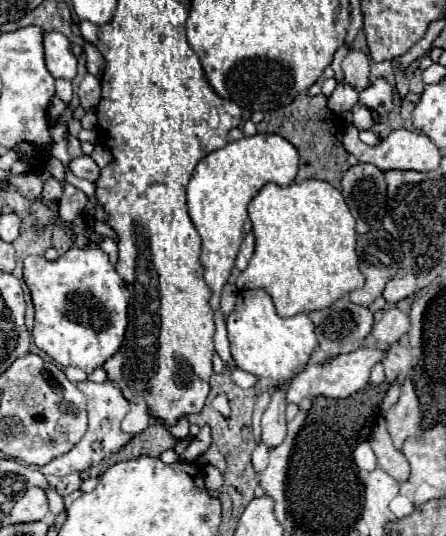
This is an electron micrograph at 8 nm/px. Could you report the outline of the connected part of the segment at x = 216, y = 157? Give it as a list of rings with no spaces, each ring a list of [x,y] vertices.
[[[257,133],[253,137],[241,137],[239,141],[227,143],[225,147],[203,157],[197,163],[191,181],[187,185],[189,217],[203,241],[201,263],[205,265],[205,281],[213,289],[211,307],[215,309],[215,327],[217,327],[213,337],[215,351],[223,359],[227,369],[235,369],[235,363],[229,353],[225,319],[223,313],[219,311],[219,293],[229,279],[243,237],[251,231],[247,205],[265,183],[291,185],[297,175],[297,169],[299,169],[299,153],[287,139],[275,133]]]

